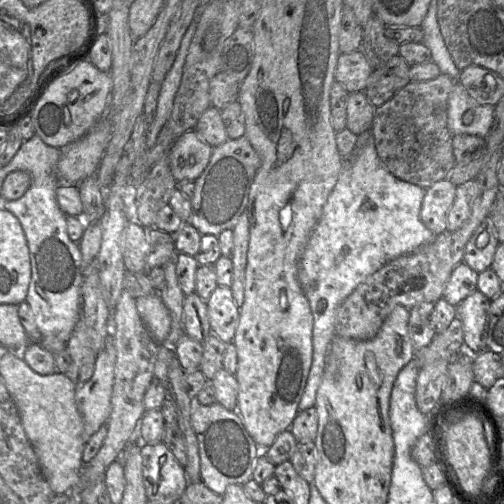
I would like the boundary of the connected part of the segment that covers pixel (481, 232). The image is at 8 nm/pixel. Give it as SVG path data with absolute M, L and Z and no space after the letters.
M486 219L468 240L462 262L478 273L490 268L499 243L493 225Z

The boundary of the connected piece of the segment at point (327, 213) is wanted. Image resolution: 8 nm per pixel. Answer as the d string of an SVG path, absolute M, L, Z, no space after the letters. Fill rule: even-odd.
M345 128L341 131L336 132L336 145L337 149L339 151L340 156L342 159L342 170L339 174L337 183L335 184L332 192L330 193L326 204L324 205L323 212L321 215L321 218L315 227L314 231L312 232L310 239L303 251L303 254L300 258L299 265L298 265L298 281L299 284L307 297L310 305L310 310L313 316L313 330L312 330L312 342L313 342L313 355L312 355L312 363L311 368L309 371L308 379L306 382L306 386L303 392L303 395L301 397L301 400L298 404L298 411L301 412L303 410L306 410L310 407L315 406L316 402L316 393L319 388L322 375L324 372L325 364L326 364L326 356L329 352L329 347L331 344L331 341L336 336L335 334L335 321L336 321L336 314L338 307L340 304L344 301L346 297L348 297L354 289L361 284L368 276L372 275L374 272L376 272L378 269L380 269L382 266L384 266L389 261L415 251L416 249L422 247L423 245L431 242L435 238L435 234L429 230L423 222L420 220L420 209L423 201L423 197L425 195L426 189L417 186L415 184L411 184L409 182L403 181L394 175L392 175L383 165L380 161L377 151L373 142L373 137L371 135L371 131L365 131L368 132L368 139L367 142L360 146L359 149L357 148L357 140L358 136L354 133L352 133L349 129ZM320 300L326 301L326 308L323 312L319 313L317 311L317 302Z

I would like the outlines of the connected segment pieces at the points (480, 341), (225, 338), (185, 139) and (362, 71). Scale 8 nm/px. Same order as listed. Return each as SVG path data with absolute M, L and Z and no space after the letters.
M478 289L456 306L456 316L461 320L465 349L478 354L487 349L490 299Z
M217 286L206 301L211 333L222 342L233 342L240 309L236 305L231 287Z
M195 130L177 137L168 151L170 171L176 182L195 181L207 167L212 150Z
M359 49L339 54L334 77L349 93L364 92L372 71L366 55Z

